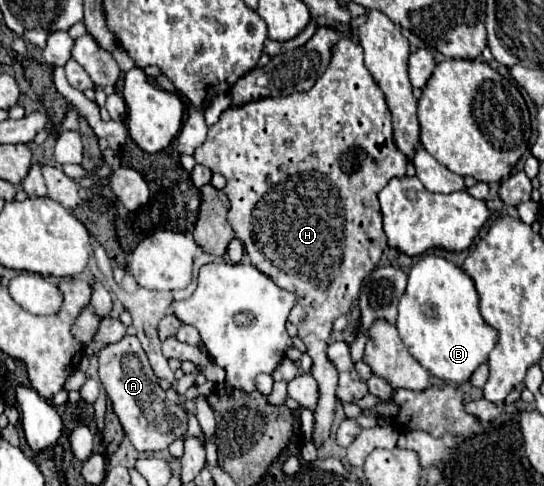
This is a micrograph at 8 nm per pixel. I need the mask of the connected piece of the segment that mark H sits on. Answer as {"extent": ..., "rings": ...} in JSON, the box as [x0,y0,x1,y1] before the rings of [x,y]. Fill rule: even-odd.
{"extent":[193,37,407,447],"rings":[[[343,37],[333,49],[327,71],[307,93],[277,99],[267,97],[225,109],[219,121],[209,127],[207,141],[195,149],[193,157],[197,163],[207,165],[227,179],[223,189],[231,201],[227,217],[235,235],[243,241],[251,263],[271,277],[275,285],[297,297],[289,321],[297,327],[299,339],[313,359],[311,375],[319,385],[313,443],[321,447],[329,439],[339,403],[337,369],[327,357],[333,323],[339,315],[351,311],[363,279],[375,269],[387,247],[387,237],[379,221],[377,193],[389,179],[403,177],[407,167],[407,157],[397,149],[393,139],[393,123],[385,97],[363,63],[363,47]]]}

